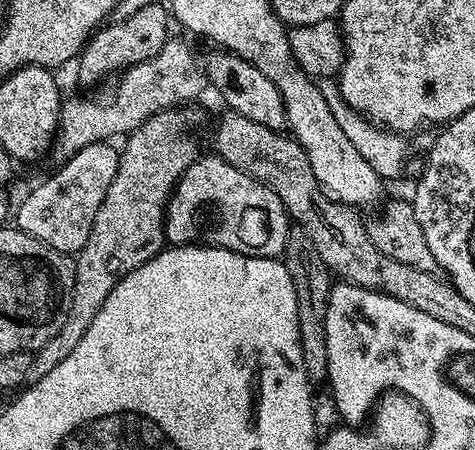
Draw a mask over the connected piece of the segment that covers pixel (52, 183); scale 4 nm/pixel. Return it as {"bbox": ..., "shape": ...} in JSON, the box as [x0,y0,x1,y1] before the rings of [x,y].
{"bbox":[16,142,118,254],"shape":[[[109,142],[83,146],[67,161],[64,161],[54,176],[37,184],[21,200],[17,208],[16,227],[22,232],[39,238],[47,246],[66,254],[76,254],[93,229],[95,214],[107,198],[107,189],[111,187],[111,178],[115,178],[118,149]]]}

